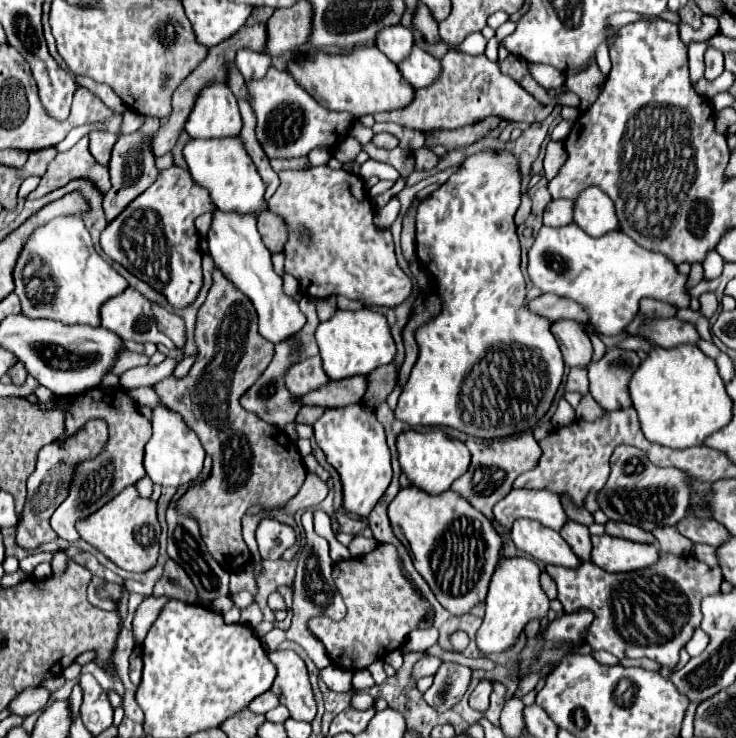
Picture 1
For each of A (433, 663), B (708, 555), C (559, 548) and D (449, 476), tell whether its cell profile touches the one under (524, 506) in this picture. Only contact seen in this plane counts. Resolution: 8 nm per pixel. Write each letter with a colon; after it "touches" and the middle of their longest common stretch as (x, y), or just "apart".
A: apart
B: apart
C: touches (537, 521)
D: apart

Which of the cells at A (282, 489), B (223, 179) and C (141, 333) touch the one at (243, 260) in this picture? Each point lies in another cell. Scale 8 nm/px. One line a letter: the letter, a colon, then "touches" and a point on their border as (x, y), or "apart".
A: touches (250, 302)
B: touches (234, 212)
C: apart

